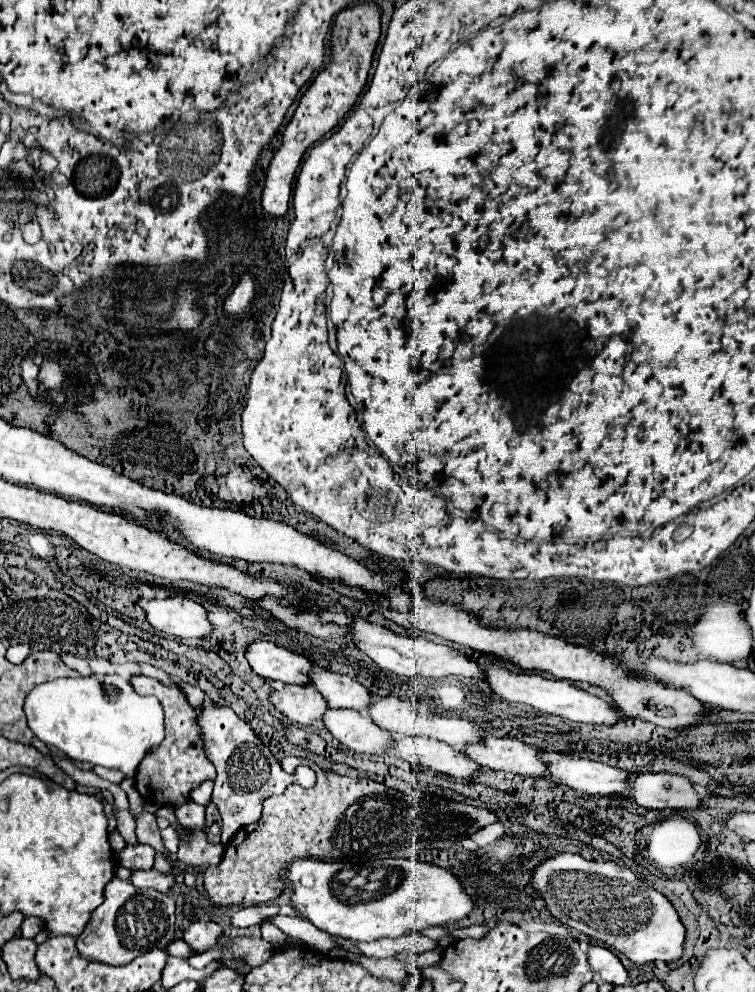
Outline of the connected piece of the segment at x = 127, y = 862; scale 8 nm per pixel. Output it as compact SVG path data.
M135 844L135 846L125 846L117 856L119 864L129 870L151 870L155 850L145 844Z

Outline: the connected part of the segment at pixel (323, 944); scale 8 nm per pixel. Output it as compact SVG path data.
M275 916L275 918L271 918L271 922L277 924L289 938L305 942L307 946L311 946L311 948L315 948L315 950L319 950L323 954L339 948L337 940L333 936L329 936L327 932L321 932L311 922L307 922L305 918L299 918L299 916Z

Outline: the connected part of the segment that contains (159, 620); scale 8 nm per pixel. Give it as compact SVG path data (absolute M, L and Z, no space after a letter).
M171 596L165 600L137 600L137 606L145 610L147 622L175 638L205 638L211 634L211 622L207 620L207 610L191 598Z

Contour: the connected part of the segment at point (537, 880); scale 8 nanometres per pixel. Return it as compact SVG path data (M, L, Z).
M557 854L551 860L539 864L533 872L533 888L537 888L547 902L551 914L561 920L563 924L591 936L593 940L625 954L635 964L649 964L649 962L677 962L683 956L685 944L685 926L681 924L677 910L673 904L641 882L629 868L623 868L615 862L597 862L585 860L579 854Z

